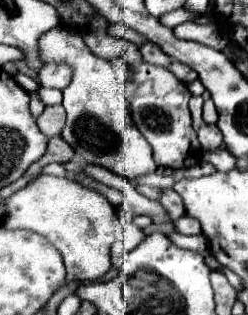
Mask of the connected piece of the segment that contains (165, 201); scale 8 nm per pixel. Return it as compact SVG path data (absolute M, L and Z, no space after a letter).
M168 188L168 190L164 190L164 194L162 194L162 198L160 198L160 204L166 208L166 212L170 214L170 218L172 220L178 220L180 216L184 216L186 212L186 208L182 206L182 198L176 194L176 190L172 190L172 188Z

